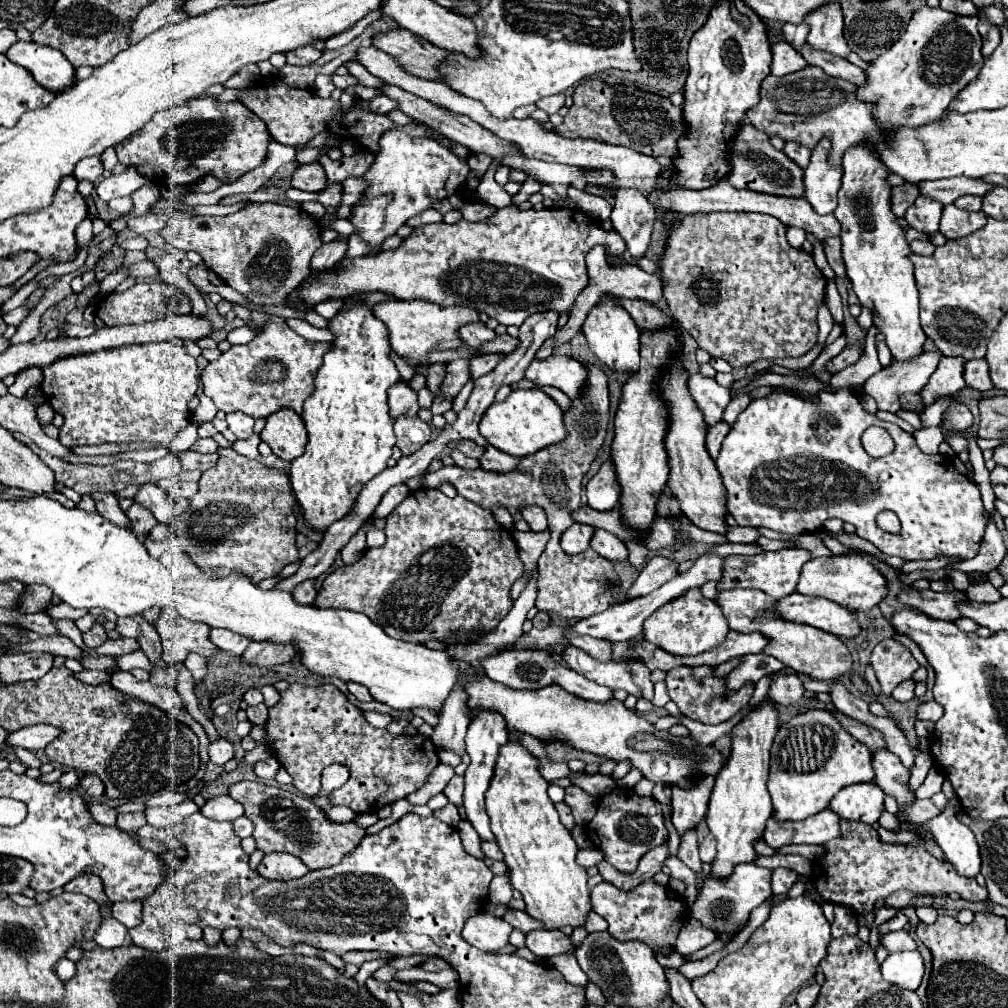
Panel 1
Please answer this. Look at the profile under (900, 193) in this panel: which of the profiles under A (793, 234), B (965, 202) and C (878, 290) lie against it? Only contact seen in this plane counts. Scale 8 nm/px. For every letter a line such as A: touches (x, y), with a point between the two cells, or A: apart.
A: apart
B: apart
C: touches (890, 204)

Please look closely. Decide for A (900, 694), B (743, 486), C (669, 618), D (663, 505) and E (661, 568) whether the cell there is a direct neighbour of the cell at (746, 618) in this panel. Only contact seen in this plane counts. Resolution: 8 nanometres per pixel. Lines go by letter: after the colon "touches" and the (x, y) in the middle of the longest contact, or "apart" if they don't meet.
A: apart
B: apart
C: touches (722, 614)
D: apart
E: apart

